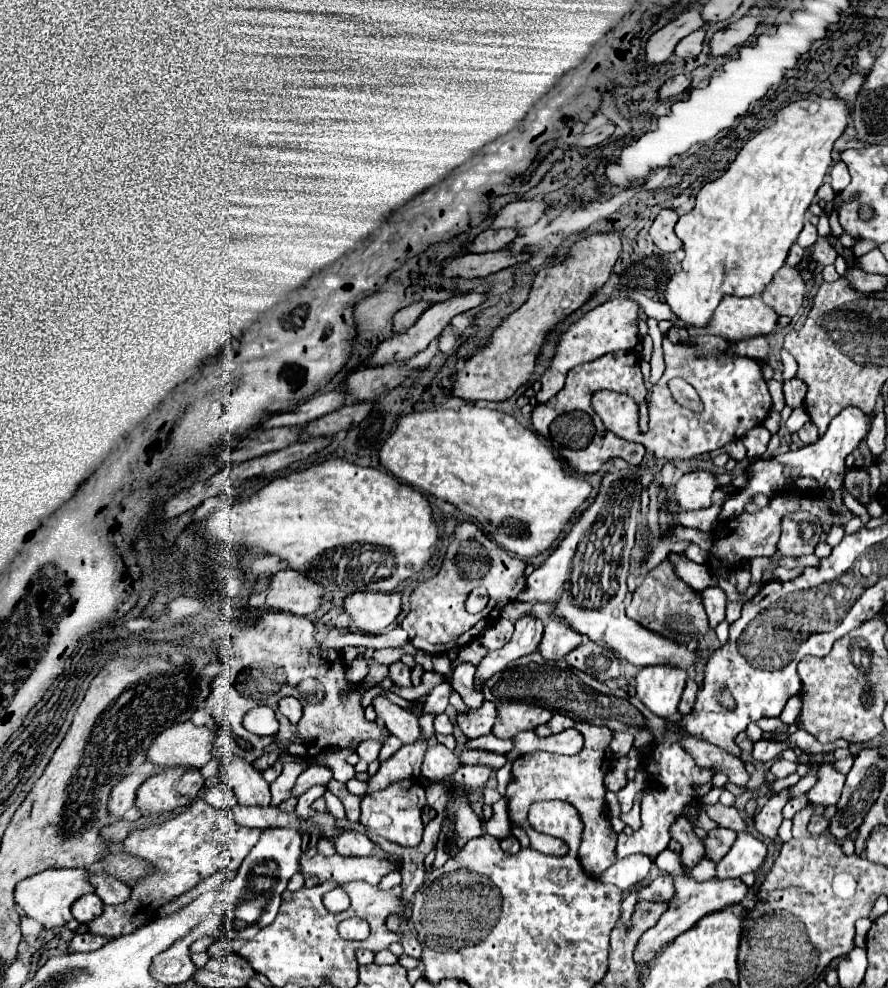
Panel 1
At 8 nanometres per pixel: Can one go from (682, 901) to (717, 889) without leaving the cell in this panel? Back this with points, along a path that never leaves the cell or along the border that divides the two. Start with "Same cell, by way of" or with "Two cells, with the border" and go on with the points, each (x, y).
Same cell, by way of (690, 889)

